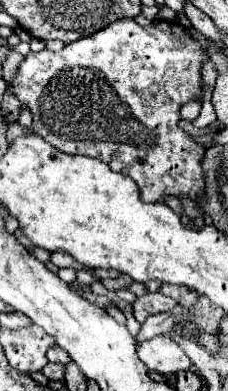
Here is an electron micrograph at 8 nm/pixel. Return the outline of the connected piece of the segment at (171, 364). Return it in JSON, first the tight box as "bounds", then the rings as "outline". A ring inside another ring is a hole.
{"bounds":[137,335,191,375],"outline":[[[165,335],[137,345],[137,355],[149,371],[157,371],[163,375],[187,371],[191,367],[191,359],[185,355],[185,351]]]}

